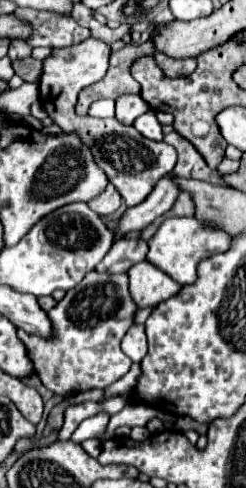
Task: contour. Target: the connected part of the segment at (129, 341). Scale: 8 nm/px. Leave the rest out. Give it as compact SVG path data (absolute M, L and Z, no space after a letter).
M132 325L124 339L122 339L122 351L134 361L140 363L146 355L146 333L144 333L144 325Z

